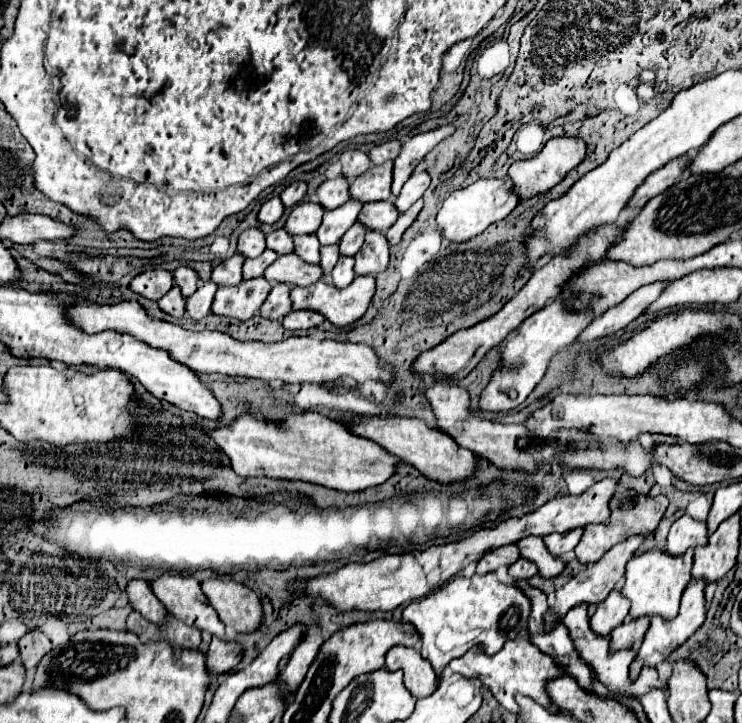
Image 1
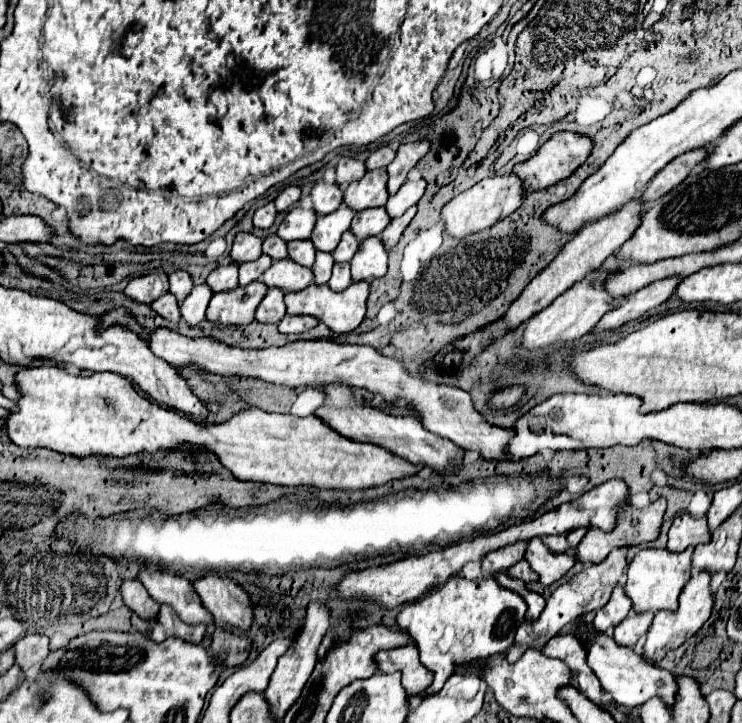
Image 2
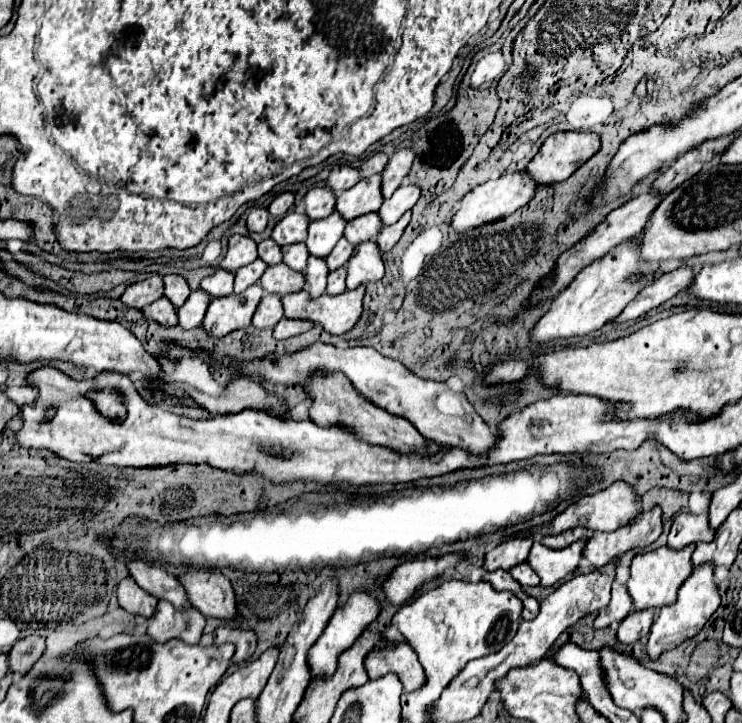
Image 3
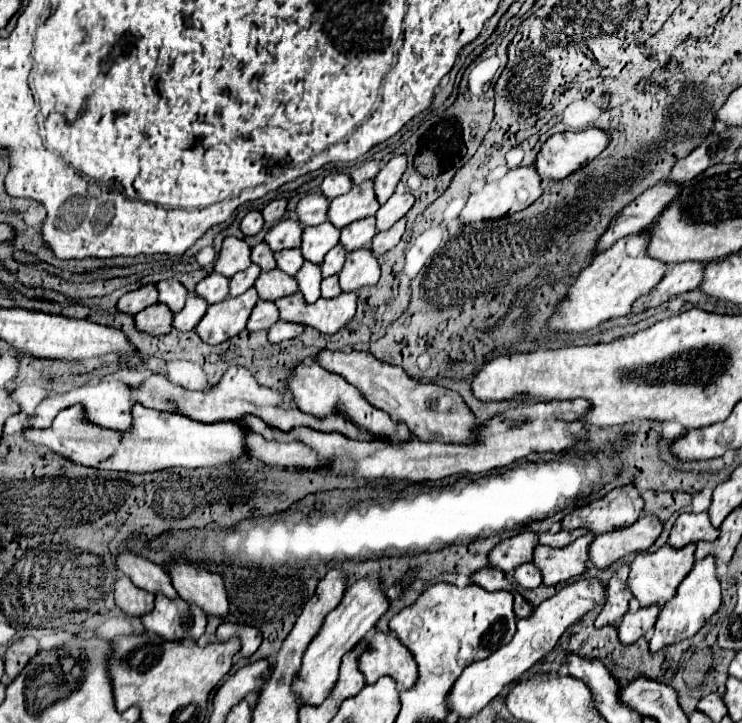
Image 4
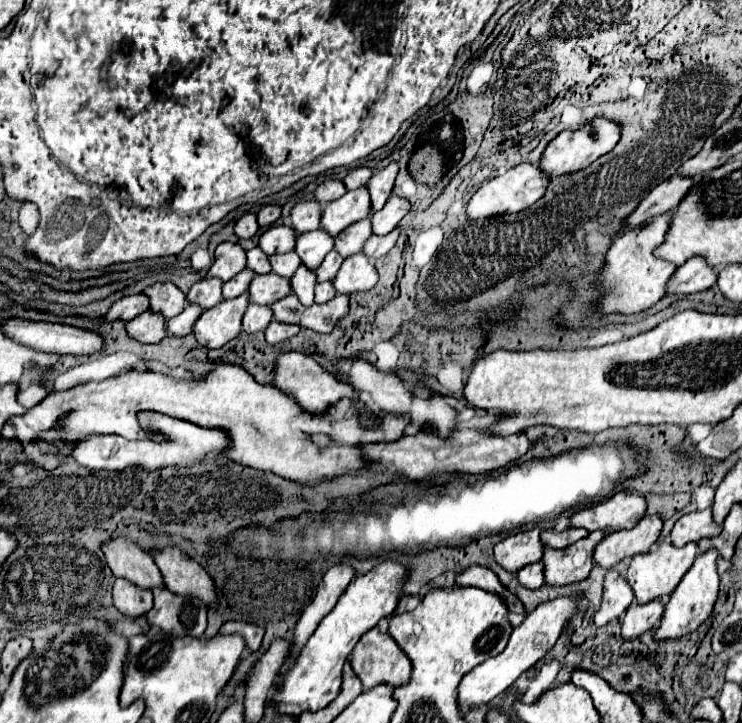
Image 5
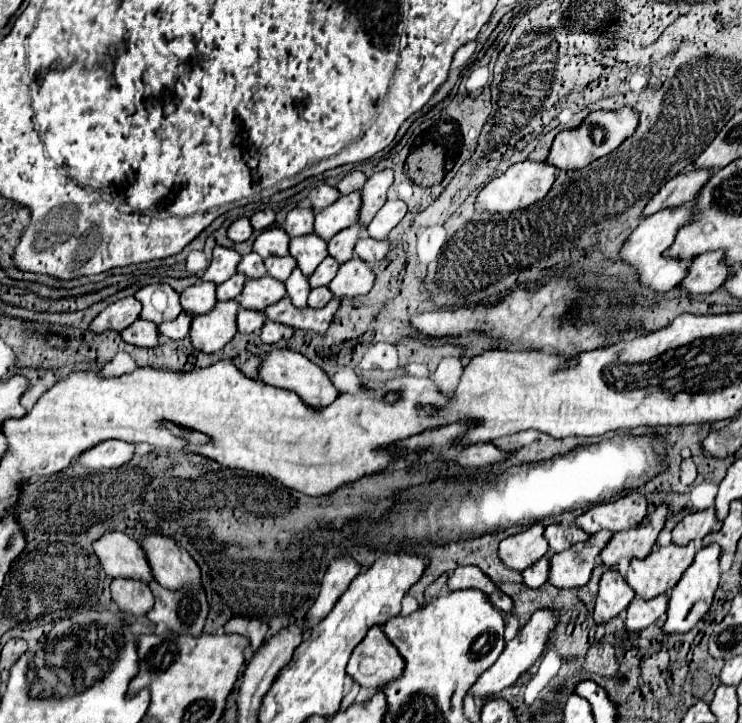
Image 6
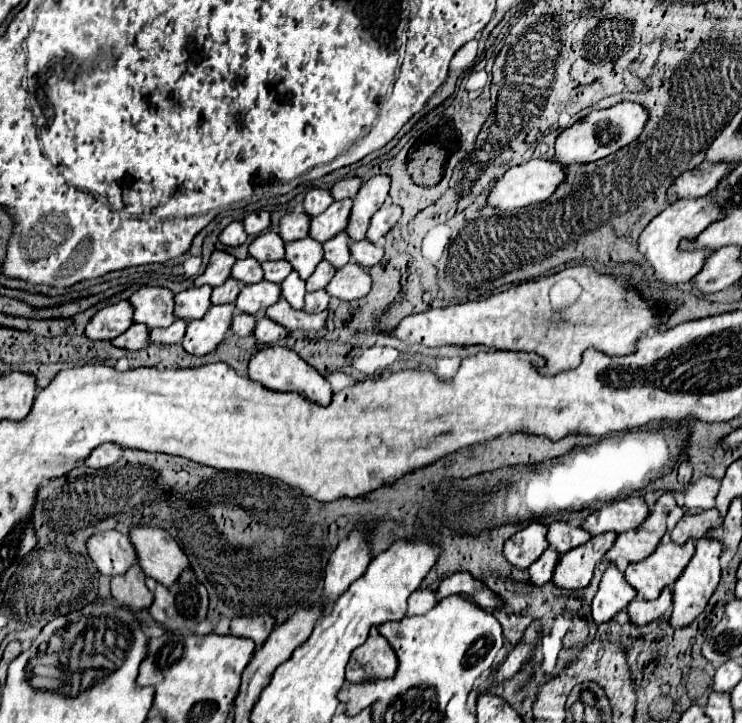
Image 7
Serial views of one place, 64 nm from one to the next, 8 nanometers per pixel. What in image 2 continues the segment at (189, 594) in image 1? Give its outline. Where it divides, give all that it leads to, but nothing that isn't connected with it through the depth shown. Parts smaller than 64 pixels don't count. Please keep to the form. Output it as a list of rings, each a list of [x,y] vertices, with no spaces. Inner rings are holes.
[[[146,568],[140,570],[138,580],[144,584],[144,588],[150,592],[154,600],[174,608],[174,612],[180,616],[182,622],[204,624],[204,626],[214,624],[214,616],[204,608],[190,580],[168,572],[146,570]]]

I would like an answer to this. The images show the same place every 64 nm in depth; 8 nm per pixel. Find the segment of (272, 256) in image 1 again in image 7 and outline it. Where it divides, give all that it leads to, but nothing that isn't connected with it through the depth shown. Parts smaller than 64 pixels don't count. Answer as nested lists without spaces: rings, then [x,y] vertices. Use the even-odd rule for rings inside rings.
[[[228,278],[224,284],[216,286],[212,292],[212,304],[228,304],[228,302],[236,302],[236,296],[240,292],[242,282],[236,278]]]

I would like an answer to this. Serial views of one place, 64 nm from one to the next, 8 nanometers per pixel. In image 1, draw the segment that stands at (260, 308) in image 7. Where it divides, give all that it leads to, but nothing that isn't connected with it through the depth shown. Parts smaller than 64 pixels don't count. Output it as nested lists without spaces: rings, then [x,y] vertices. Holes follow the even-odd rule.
[[[284,254],[278,256],[274,264],[270,264],[264,272],[264,278],[268,282],[284,282],[284,284],[292,284],[292,286],[310,286],[314,282],[318,282],[324,276],[324,270],[320,264],[308,264],[304,260],[300,260],[300,256],[292,254]]]

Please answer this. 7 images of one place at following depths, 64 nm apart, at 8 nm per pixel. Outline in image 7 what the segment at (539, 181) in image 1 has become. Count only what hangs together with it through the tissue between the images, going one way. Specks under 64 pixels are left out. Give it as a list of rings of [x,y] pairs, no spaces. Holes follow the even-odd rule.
[[[620,102],[606,110],[592,110],[584,120],[560,132],[560,136],[556,138],[554,162],[568,168],[572,164],[588,164],[588,162],[600,160],[620,150],[624,144],[630,144],[632,140],[636,140],[636,136],[640,136],[644,128],[644,120],[648,120],[648,112],[644,112],[644,108],[636,102]]]

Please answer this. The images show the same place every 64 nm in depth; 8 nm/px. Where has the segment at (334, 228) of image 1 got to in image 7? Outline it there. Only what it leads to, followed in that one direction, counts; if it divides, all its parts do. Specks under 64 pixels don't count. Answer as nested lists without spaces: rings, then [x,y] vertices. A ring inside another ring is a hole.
[[[310,236],[304,238],[304,240],[288,242],[286,244],[286,260],[294,266],[294,270],[298,270],[300,278],[306,280],[308,276],[312,276],[318,262],[324,260],[322,244],[312,240]]]

